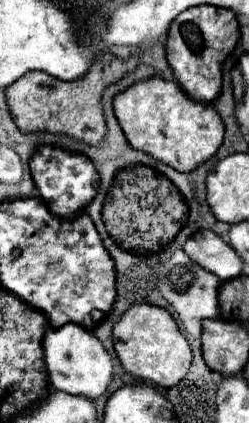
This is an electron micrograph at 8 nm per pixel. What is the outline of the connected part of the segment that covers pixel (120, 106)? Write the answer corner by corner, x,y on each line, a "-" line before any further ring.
153,76
135,82
113,98
113,106
129,144
179,172
195,170
199,164
209,160
223,142
225,126
213,104
189,98
173,78
167,80

